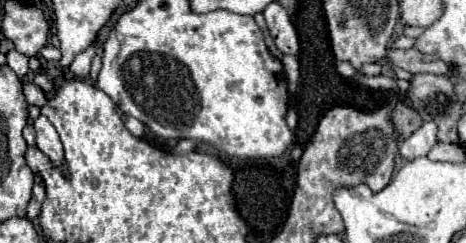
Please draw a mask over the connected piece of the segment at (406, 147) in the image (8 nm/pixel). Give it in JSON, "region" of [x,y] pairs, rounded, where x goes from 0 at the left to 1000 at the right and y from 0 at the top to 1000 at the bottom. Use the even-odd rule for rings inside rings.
{"region":[[[914,498],[897,539],[888,539],[863,597],[858,597],[858,638],[867,654],[888,654],[888,646],[906,646],[914,638],[931,597],[936,597],[936,514],[923,498]]]}

